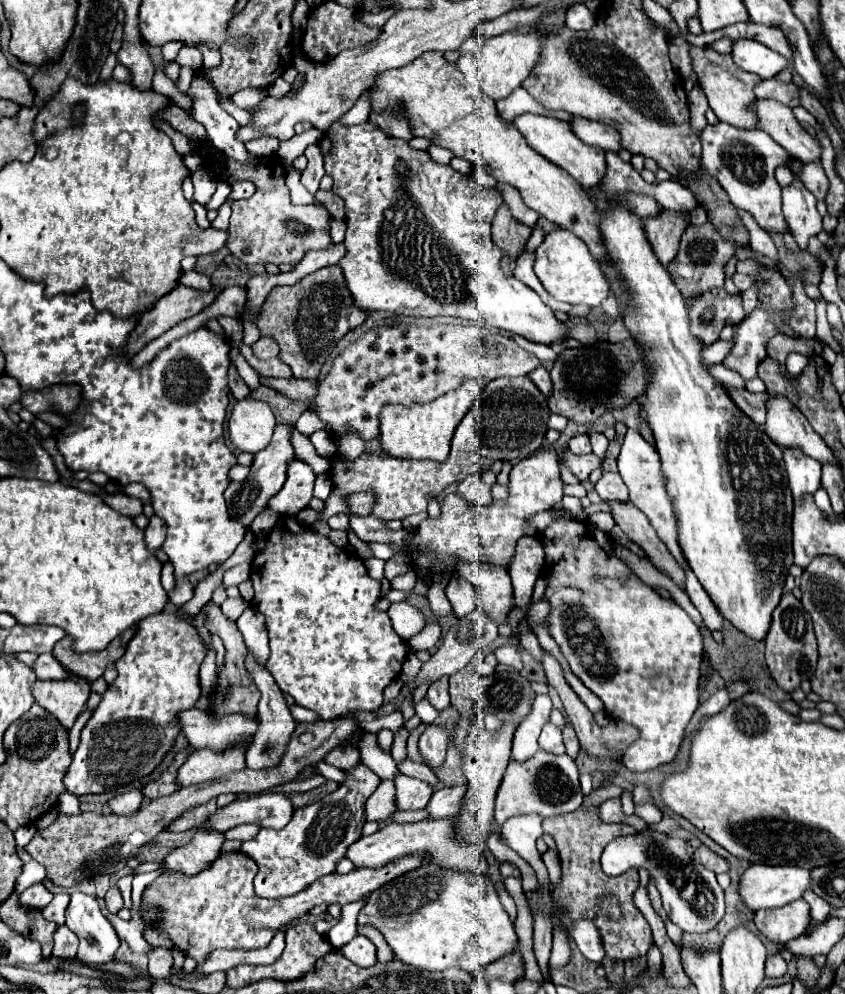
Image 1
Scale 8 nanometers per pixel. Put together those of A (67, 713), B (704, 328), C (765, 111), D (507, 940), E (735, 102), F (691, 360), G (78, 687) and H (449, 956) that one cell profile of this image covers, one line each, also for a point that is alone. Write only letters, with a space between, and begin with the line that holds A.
A G
B
C
D H
E
F

